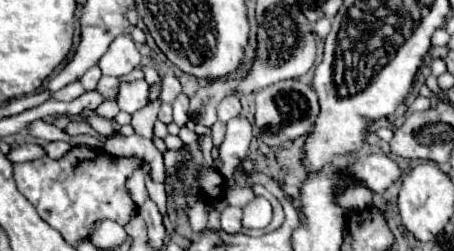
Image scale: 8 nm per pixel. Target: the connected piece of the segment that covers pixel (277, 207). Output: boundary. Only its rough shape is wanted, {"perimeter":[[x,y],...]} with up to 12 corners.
{"perimeter":[[265,192],[265,198],[273,204],[273,222],[265,232],[273,232],[285,220],[283,206],[273,194]]}

